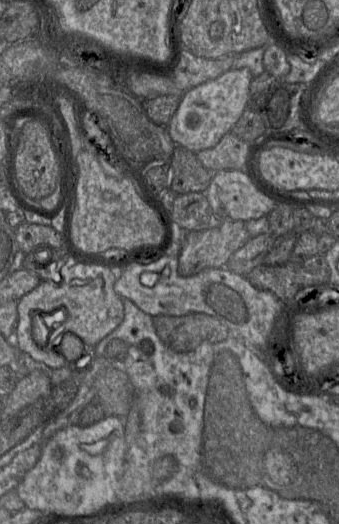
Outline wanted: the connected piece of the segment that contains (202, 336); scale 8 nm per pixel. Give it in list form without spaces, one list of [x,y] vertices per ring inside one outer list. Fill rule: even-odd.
[[[207,314],[152,317],[160,340],[175,352],[190,352],[203,344],[214,344],[230,336],[229,329]]]

